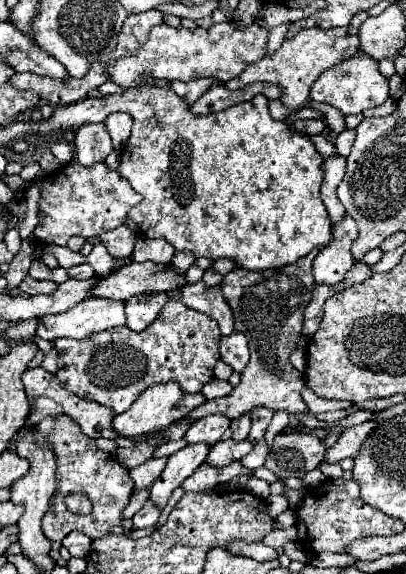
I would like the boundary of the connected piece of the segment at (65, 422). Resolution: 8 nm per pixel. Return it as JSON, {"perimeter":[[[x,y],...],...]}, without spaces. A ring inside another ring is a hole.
{"perimeter":[[[70,416],[42,420],[36,430],[36,440],[50,442],[54,448],[54,454],[58,458],[56,492],[50,502],[50,512],[46,512],[46,516],[42,518],[42,532],[46,534],[46,538],[52,542],[60,542],[70,532],[80,530],[94,540],[94,538],[106,536],[114,526],[120,526],[122,524],[122,510],[130,502],[132,488],[134,488],[128,468],[118,464],[116,456],[102,452],[92,438],[82,434],[80,426]],[[68,494],[86,494],[94,504],[94,512],[88,516],[72,514],[64,504],[64,498]]]}

